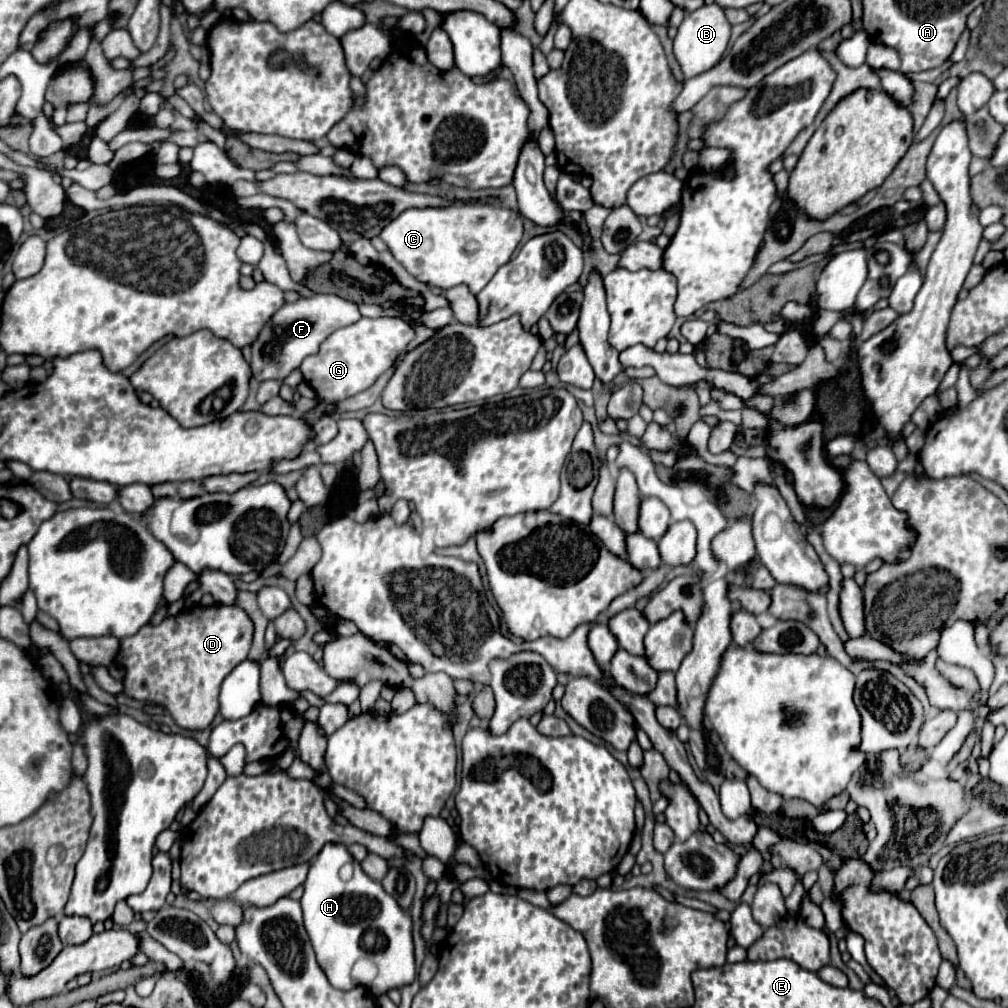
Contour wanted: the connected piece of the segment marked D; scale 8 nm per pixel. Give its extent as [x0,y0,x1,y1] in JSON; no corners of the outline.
[115,606,253,730]

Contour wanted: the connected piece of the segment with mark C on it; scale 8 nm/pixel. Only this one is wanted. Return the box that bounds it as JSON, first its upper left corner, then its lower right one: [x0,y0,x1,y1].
[379,204,523,294]

